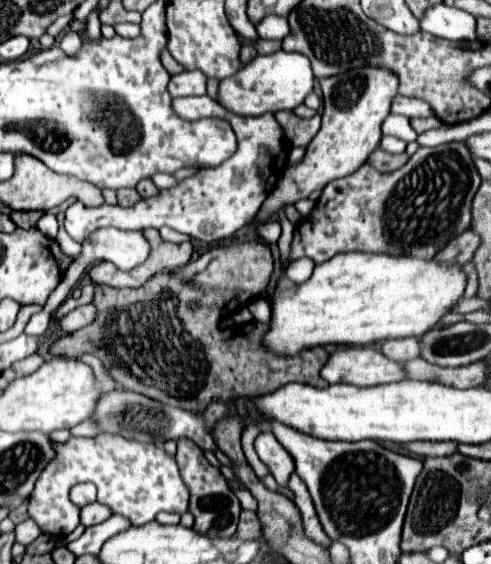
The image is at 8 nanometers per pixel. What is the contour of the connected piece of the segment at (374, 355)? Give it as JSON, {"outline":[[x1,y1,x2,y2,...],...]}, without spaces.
{"outline":[[339,347,329,355,329,361,321,369,321,377,327,383,349,383,357,387,373,387,381,383,393,383,403,379,401,363,395,363,387,359,379,349,375,347]]}

